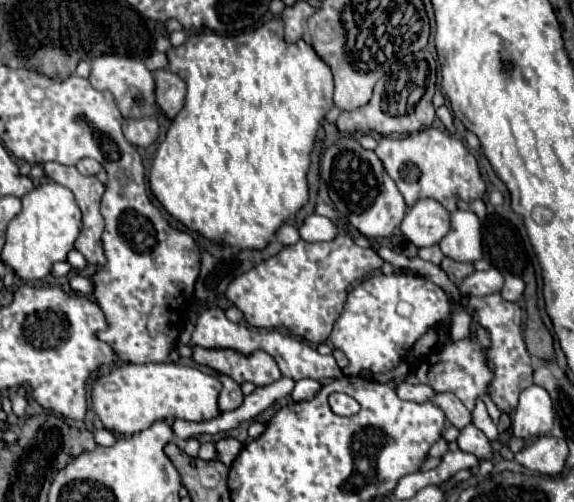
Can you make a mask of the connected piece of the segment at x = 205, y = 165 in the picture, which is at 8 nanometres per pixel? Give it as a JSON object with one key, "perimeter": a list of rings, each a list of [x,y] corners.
{"perimeter":[[[281,17],[269,19],[267,23],[263,23],[261,27],[257,27],[251,33],[239,33],[239,35],[233,35],[233,37],[219,35],[215,31],[191,33],[183,45],[171,47],[167,51],[167,59],[169,59],[167,69],[173,71],[175,75],[179,75],[185,81],[187,97],[185,97],[183,109],[173,119],[165,141],[159,145],[159,149],[155,153],[155,161],[153,161],[153,167],[151,167],[151,173],[149,173],[149,185],[151,185],[153,195],[167,209],[167,213],[171,213],[187,229],[199,231],[201,235],[205,235],[205,237],[209,237],[217,243],[243,247],[243,249],[263,249],[273,239],[279,225],[287,217],[295,215],[307,203],[309,155],[311,155],[311,149],[313,149],[313,143],[315,143],[317,129],[321,127],[321,119],[333,107],[333,73],[331,73],[331,67],[303,39],[299,39],[295,43],[283,41],[283,21],[281,21]]]}

